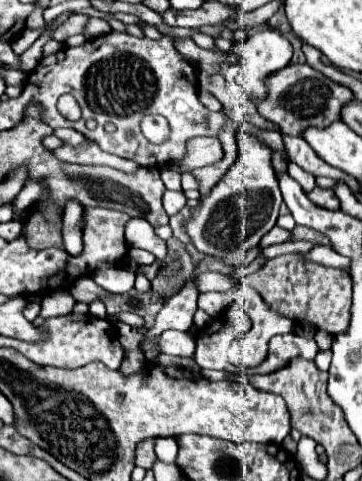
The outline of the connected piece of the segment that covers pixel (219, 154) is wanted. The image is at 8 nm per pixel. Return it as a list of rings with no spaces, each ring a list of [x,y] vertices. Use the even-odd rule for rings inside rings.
[[[193,137],[187,141],[187,153],[183,161],[175,163],[173,169],[179,173],[197,169],[197,167],[207,167],[223,159],[223,151],[219,147],[217,137]]]

